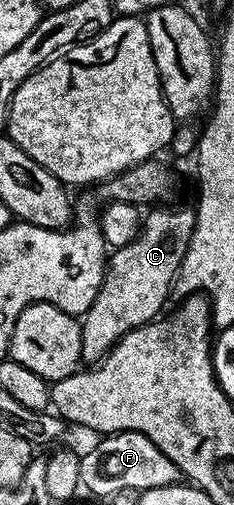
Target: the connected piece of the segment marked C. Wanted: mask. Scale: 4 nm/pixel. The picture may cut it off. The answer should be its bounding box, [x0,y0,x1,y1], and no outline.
[80,207,197,363]

